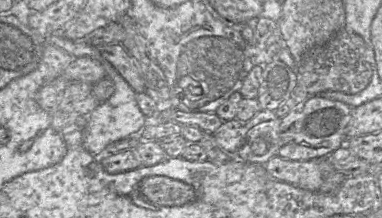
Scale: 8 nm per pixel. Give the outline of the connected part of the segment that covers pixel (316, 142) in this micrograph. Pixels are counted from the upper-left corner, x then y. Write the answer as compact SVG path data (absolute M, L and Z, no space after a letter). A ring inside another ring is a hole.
M309 96L288 115L281 118L281 146L278 156L293 161L308 161L327 157L347 143L346 128L352 116L349 105L320 96Z

